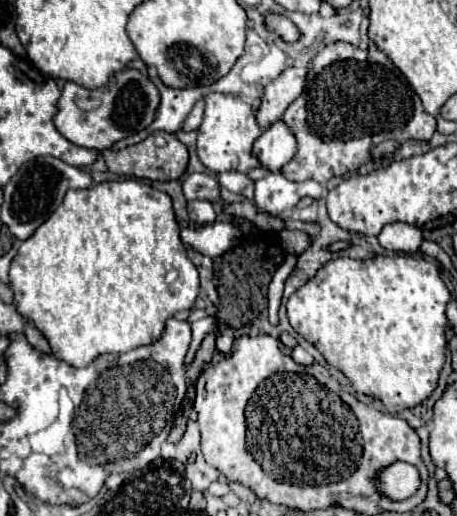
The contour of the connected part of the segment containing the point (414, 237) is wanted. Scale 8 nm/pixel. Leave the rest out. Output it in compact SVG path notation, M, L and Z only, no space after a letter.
M395 222L395 224L387 224L381 234L377 236L379 244L387 250L393 250L393 252L407 252L407 254L413 254L419 250L419 244L423 240L423 234L417 226L409 226L409 224L403 224L403 222Z

